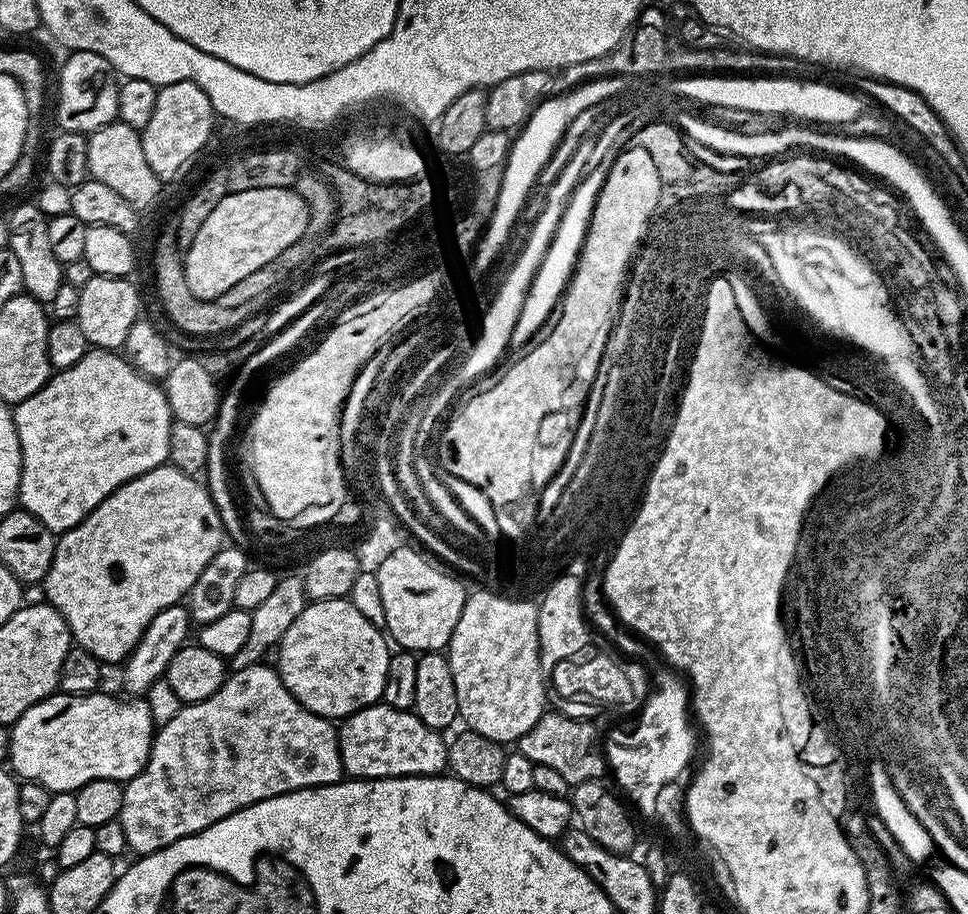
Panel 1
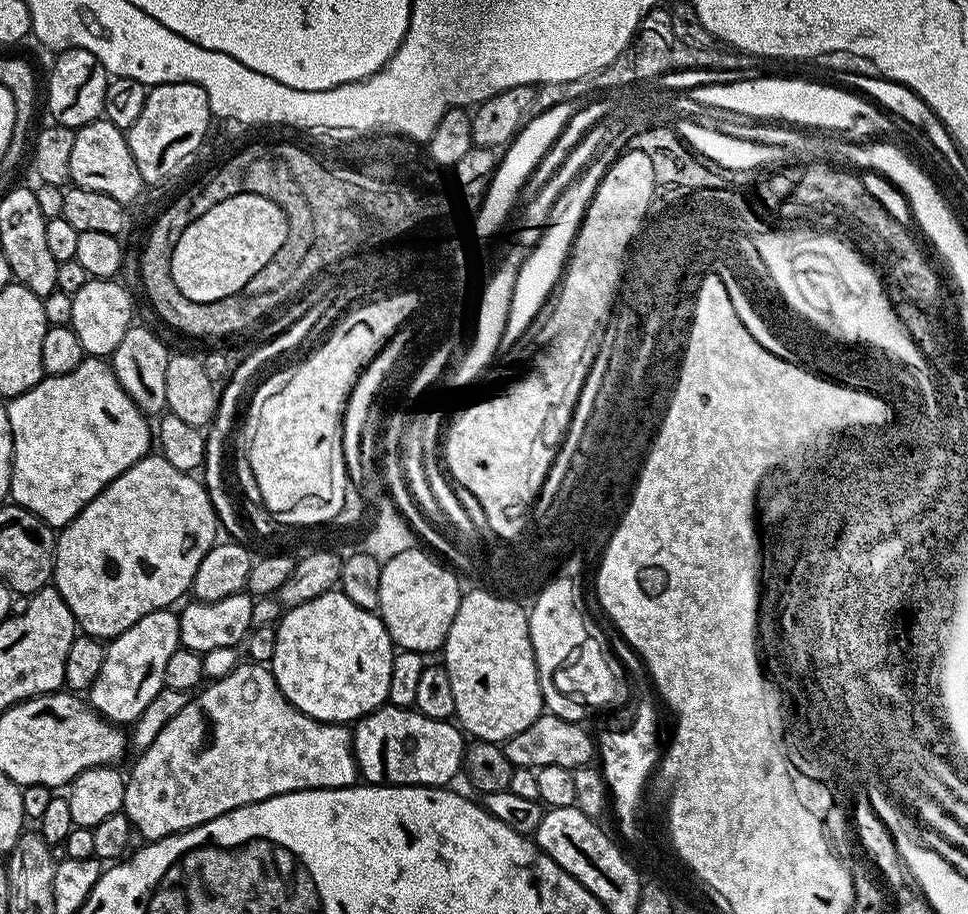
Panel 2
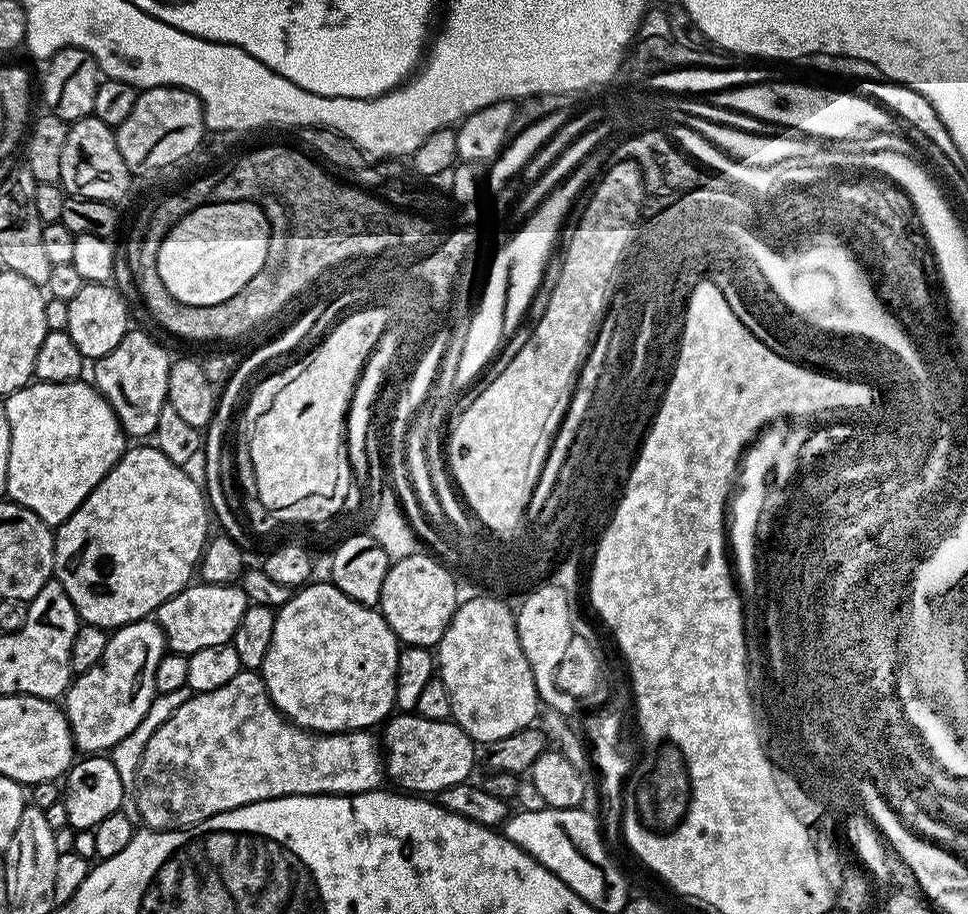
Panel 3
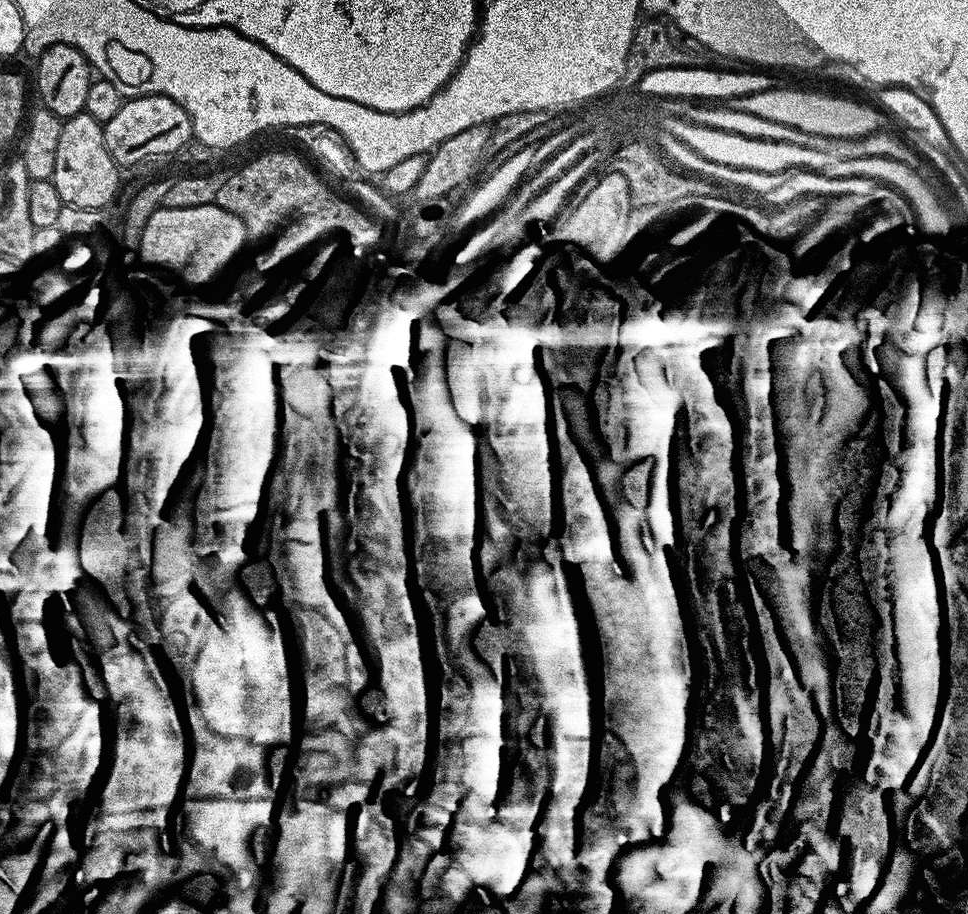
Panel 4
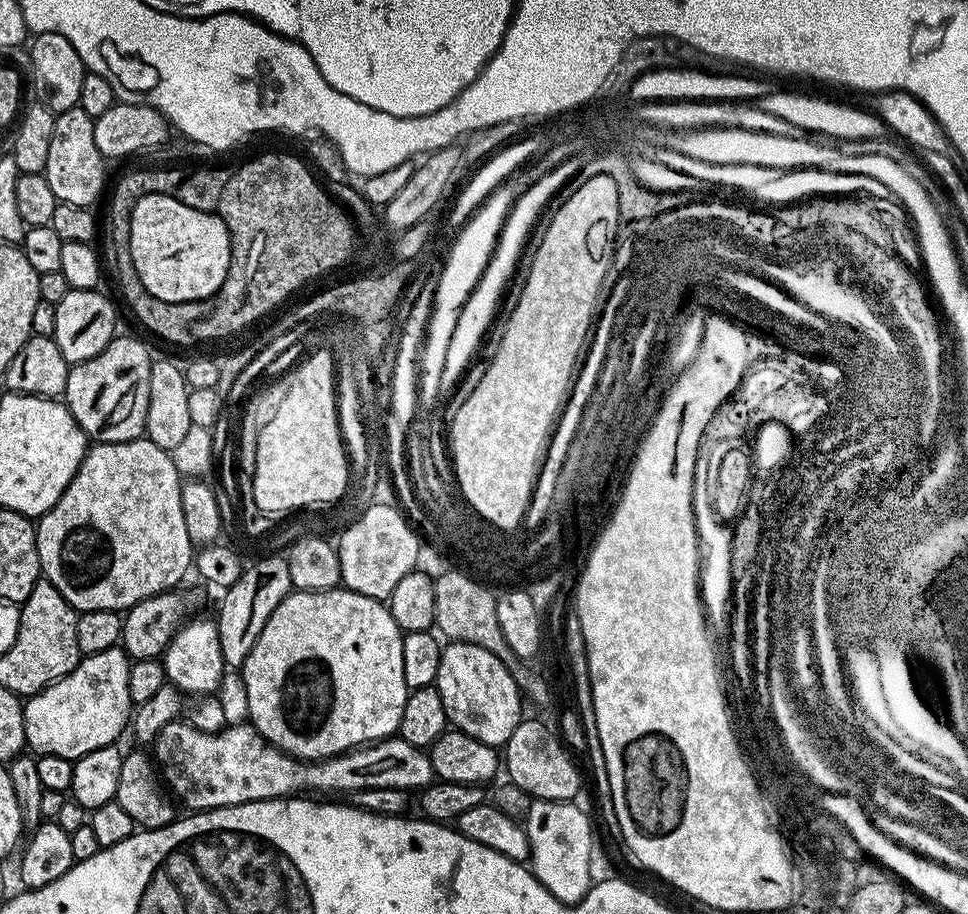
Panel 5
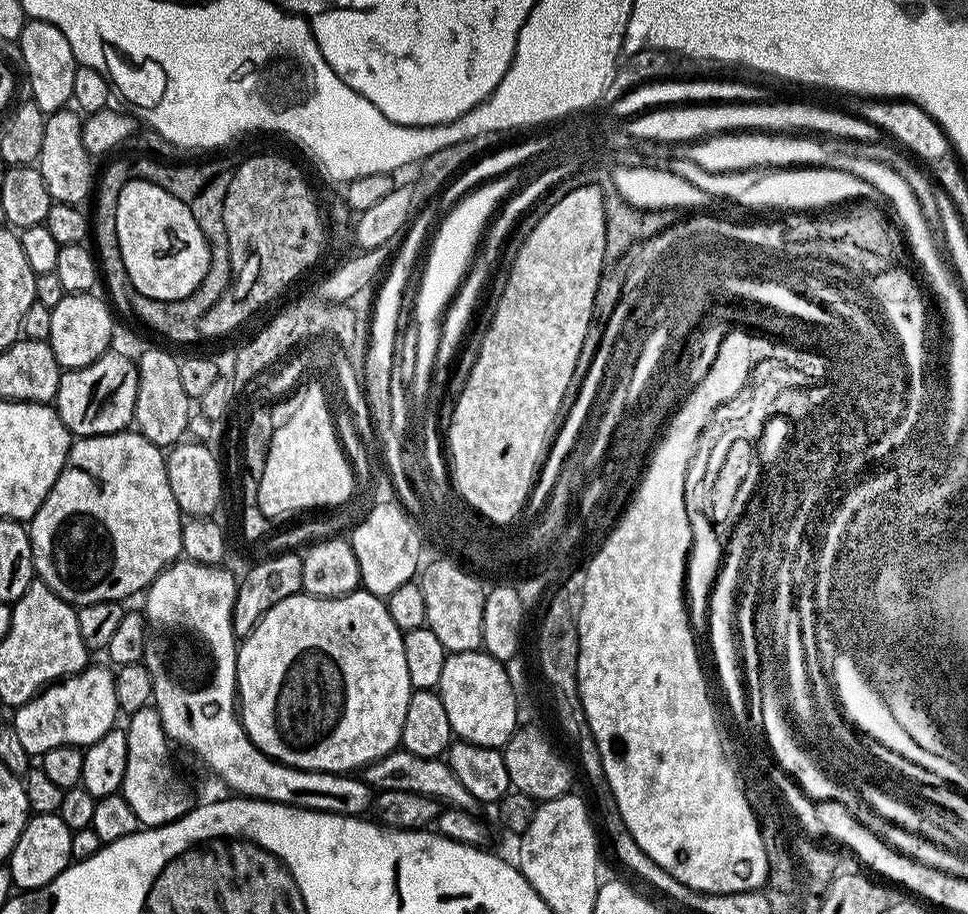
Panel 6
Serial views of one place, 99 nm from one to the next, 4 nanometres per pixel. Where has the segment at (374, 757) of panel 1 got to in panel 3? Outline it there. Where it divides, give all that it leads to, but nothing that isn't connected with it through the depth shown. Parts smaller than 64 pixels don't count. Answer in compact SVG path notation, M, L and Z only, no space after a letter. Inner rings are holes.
M396 714L383 728L382 764L387 779L392 779L397 789L408 794L439 794L471 777L468 775L476 764L477 745L451 719L427 720L415 714Z

